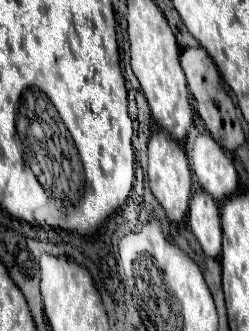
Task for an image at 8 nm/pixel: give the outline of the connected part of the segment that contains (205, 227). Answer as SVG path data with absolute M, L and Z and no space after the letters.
M196 192L190 200L188 226L198 238L206 256L218 258L222 250L222 228L220 228L220 210L216 200L208 192Z

